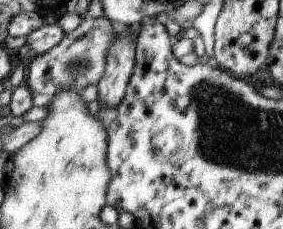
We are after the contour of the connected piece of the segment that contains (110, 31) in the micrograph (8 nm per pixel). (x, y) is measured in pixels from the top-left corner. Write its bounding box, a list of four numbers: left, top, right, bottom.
[23,18,123,107]

